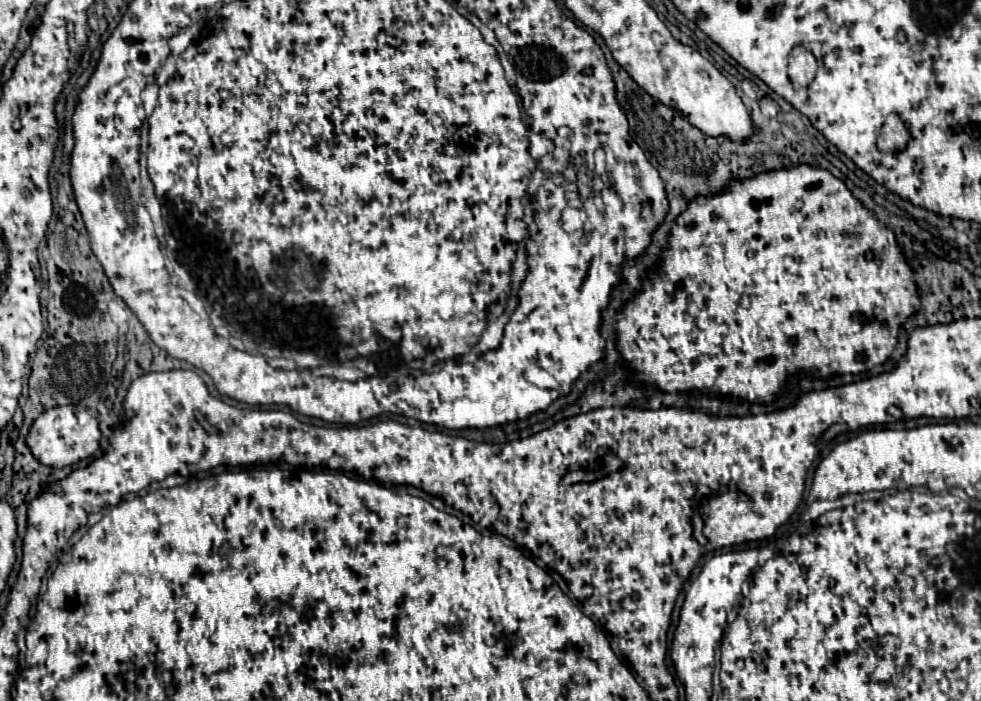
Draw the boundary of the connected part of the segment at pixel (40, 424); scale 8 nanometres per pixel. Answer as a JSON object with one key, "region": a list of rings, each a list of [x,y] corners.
{"region":[[[78,405],[48,409],[32,423],[26,437],[26,445],[30,447],[32,455],[42,465],[48,467],[66,467],[90,457],[98,449],[98,441],[100,441],[100,429],[96,417],[90,415],[88,409]]]}

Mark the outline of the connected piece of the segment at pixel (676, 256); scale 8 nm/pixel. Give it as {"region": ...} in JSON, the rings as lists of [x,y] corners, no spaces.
{"region":[[[800,165],[794,169],[782,169],[778,173],[762,173],[762,177],[746,181],[746,185],[734,185],[734,189],[730,189],[730,193],[722,193],[722,197],[710,197],[710,201],[694,201],[694,205],[688,205],[688,209],[676,219],[676,231],[664,247],[662,269],[648,279],[638,299],[630,301],[616,315],[616,331],[622,357],[632,365],[636,383],[642,381],[666,393],[694,389],[712,395],[732,395],[744,401],[770,403],[780,391],[786,375],[798,369],[806,371],[806,375],[824,379],[834,373],[844,375],[868,371],[884,363],[896,347],[900,323],[914,311],[914,305],[914,273],[904,261],[894,233],[880,225],[880,221],[866,207],[862,207],[862,203],[854,199],[846,185],[832,173],[818,167]]]}

